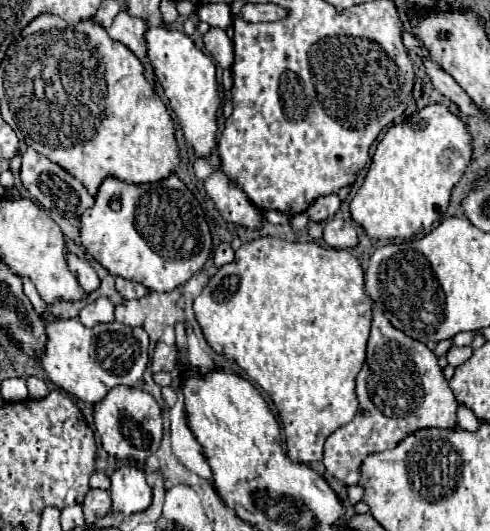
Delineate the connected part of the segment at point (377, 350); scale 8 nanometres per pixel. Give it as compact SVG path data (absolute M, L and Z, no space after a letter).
M374 306L374 320L372 320L372 334L368 340L368 354L366 362L356 378L356 396L358 396L358 410L356 416L350 424L338 428L326 438L324 444L324 458L322 464L326 470L338 478L344 486L354 486L360 484L360 466L362 460L370 454L382 452L396 448L400 440L404 440L408 434L414 434L416 430L422 428L444 428L444 430L454 430L456 428L456 410L458 402L442 374L442 368L438 366L438 358L434 356L432 350L426 348L426 344L416 342L408 338L404 332L396 330L384 314L380 314L380 308Z

